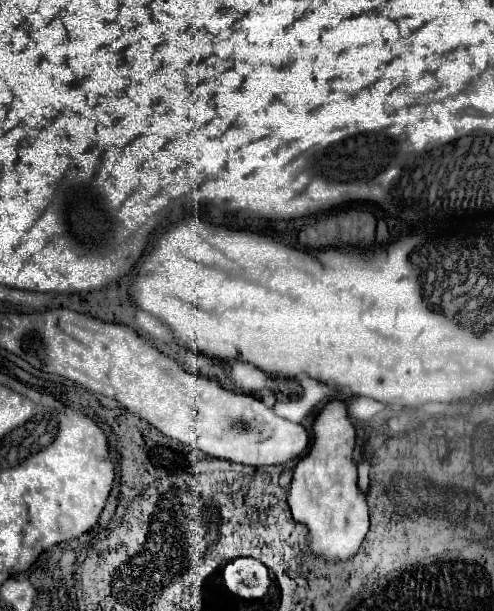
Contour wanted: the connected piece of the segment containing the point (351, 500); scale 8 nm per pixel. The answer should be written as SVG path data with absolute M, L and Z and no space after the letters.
M334 400L334 402L326 404L326 408L318 414L318 418L314 422L312 450L308 456L304 456L296 464L290 494L288 494L288 506L292 510L294 520L308 528L308 550L330 562L344 562L344 560L350 560L352 556L356 556L356 552L360 550L360 544L368 532L368 506L366 506L364 494L358 490L358 484L356 484L358 472L356 472L356 464L352 460L354 444L356 444L356 434L354 434L354 426L352 426L348 414L346 414L344 402Z

